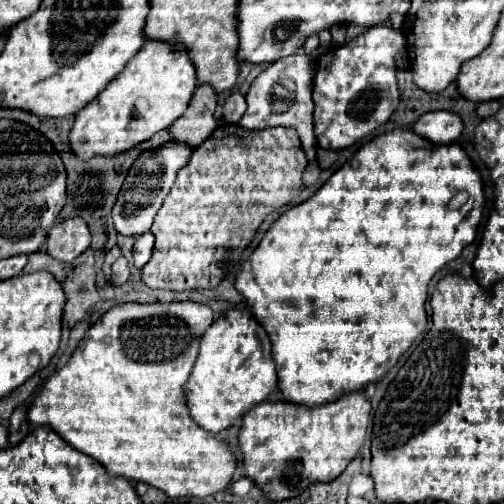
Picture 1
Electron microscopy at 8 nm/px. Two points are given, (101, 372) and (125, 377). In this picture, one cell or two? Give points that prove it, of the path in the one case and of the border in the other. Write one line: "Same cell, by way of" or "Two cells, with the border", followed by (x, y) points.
Same cell, by way of (110, 384)

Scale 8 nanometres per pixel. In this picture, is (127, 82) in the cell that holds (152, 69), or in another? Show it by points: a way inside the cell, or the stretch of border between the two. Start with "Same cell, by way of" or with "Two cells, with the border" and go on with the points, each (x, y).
Same cell, by way of (144, 86)

